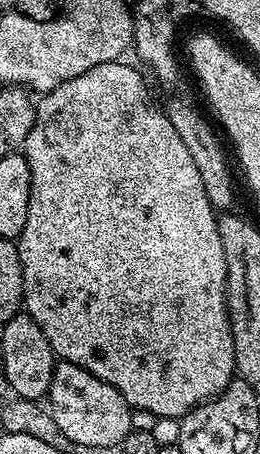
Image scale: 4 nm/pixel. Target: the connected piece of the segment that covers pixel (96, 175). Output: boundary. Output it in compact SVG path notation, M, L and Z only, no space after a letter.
M121 59L98 63L98 67L90 67L90 71L74 75L74 79L66 79L66 83L54 87L36 101L34 127L30 127L22 148L30 175L29 211L26 225L16 241L22 259L22 309L34 323L38 323L38 327L42 327L46 343L50 343L59 360L74 363L90 371L90 375L98 375L98 379L118 390L133 409L154 411L158 419L179 419L195 405L218 396L236 373L234 339L228 318L226 251L222 251L222 235L218 235L217 210L213 209L210 199L206 199L206 187L202 187L202 175L198 175L198 166L190 150L186 143L182 143L178 131L174 131L174 123L170 123L167 112L152 102L143 75L126 62Z

